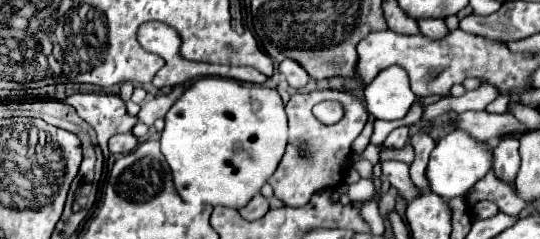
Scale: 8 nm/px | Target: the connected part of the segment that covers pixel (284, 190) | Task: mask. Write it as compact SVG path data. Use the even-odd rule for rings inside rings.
M315 90L309 94L293 94L285 106L285 112L289 118L289 144L275 174L269 178L269 184L273 186L275 196L283 200L287 206L305 206L317 190L335 188L343 182L345 174L343 162L349 158L351 144L361 134L367 122L367 112L353 94L337 90ZM323 100L335 100L343 106L345 116L337 124L327 126L313 116L311 112L313 106Z

